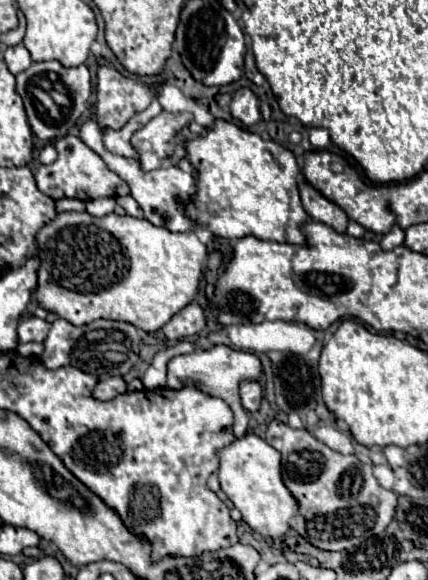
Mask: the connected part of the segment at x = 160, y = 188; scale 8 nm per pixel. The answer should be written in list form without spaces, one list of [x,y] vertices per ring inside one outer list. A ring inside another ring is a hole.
[[[88,119],[86,123],[80,125],[80,139],[90,147],[94,149],[104,161],[106,165],[114,171],[114,173],[120,173],[120,177],[130,185],[130,191],[132,191],[132,197],[138,201],[138,205],[142,207],[144,211],[144,217],[158,225],[158,227],[166,227],[170,231],[194,231],[196,225],[184,217],[184,213],[180,211],[180,201],[176,201],[176,197],[182,199],[182,203],[186,203],[192,195],[194,195],[194,179],[188,171],[184,171],[182,167],[162,167],[162,169],[156,169],[156,171],[142,171],[138,161],[136,159],[128,159],[128,157],[118,157],[118,155],[112,155],[104,149],[104,143],[102,143],[102,135],[98,131],[98,123],[94,119]]]

